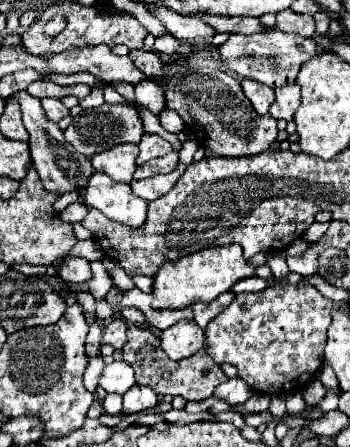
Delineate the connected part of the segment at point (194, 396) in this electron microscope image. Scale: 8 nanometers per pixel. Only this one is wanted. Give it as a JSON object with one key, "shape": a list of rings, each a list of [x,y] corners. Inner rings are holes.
{"shape":[[[129,325],[127,337],[129,337],[129,341],[123,347],[125,363],[129,363],[135,369],[135,381],[139,385],[149,385],[159,397],[181,395],[187,401],[203,401],[213,395],[213,389],[219,383],[227,381],[227,375],[221,371],[221,367],[217,363],[213,363],[213,359],[207,355],[207,351],[197,351],[195,355],[191,355],[187,359],[171,361],[159,347],[159,339],[151,333],[151,329]]]}

